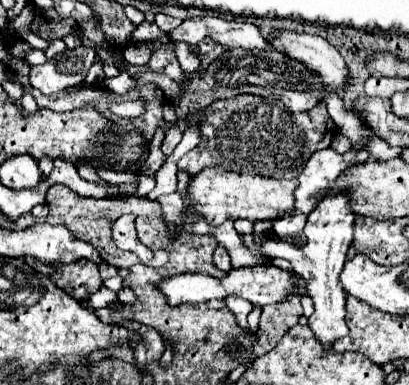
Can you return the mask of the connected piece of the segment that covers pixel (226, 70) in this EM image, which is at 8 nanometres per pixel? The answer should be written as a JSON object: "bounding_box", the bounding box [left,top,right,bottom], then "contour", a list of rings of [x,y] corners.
{"bounding_box":[176,48,330,132],"contour":[[[234,48],[224,52],[220,58],[216,58],[206,70],[204,78],[198,78],[196,74],[190,78],[190,82],[182,90],[184,104],[176,106],[178,128],[184,132],[188,128],[188,118],[192,118],[192,114],[200,112],[202,108],[210,106],[210,102],[222,98],[234,98],[238,94],[256,94],[262,98],[280,100],[292,112],[306,112],[314,108],[318,102],[322,102],[324,96],[330,94],[330,90],[328,86],[324,86],[320,76],[308,70],[308,66],[302,66],[302,62],[296,62],[278,50],[266,52],[266,50]]]}

